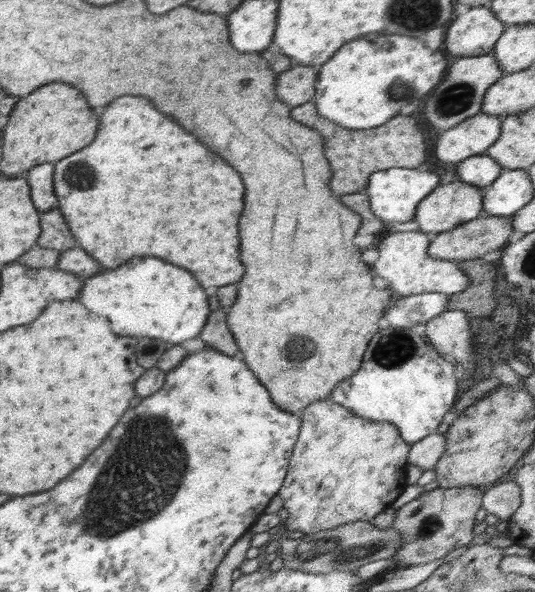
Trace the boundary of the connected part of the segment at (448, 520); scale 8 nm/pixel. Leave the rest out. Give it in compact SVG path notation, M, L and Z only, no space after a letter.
M460 486L455 488L436 488L423 492L417 498L402 505L396 511L392 528L402 535L402 547L396 549L393 569L406 569L443 559L453 549L464 547L474 537L476 513L480 511L485 488L479 486Z

